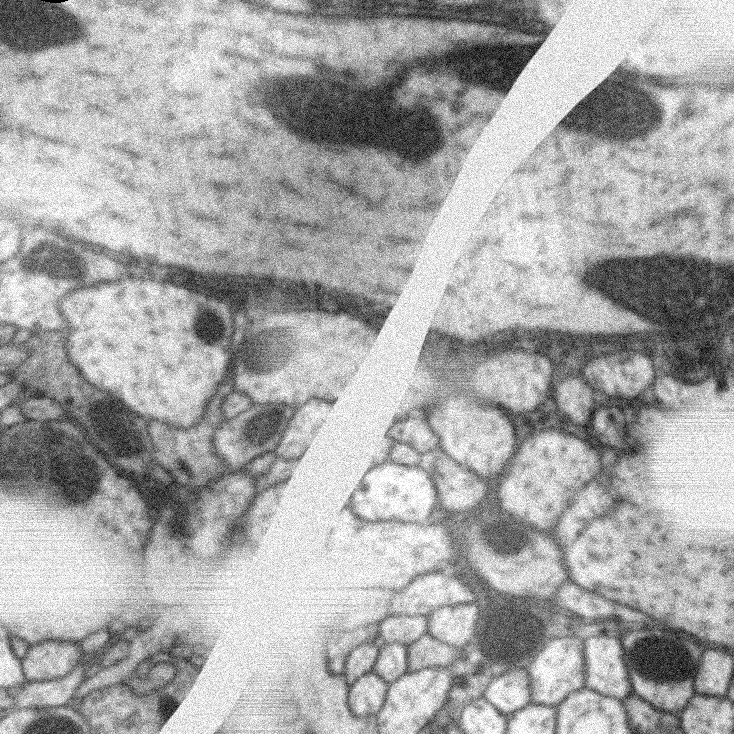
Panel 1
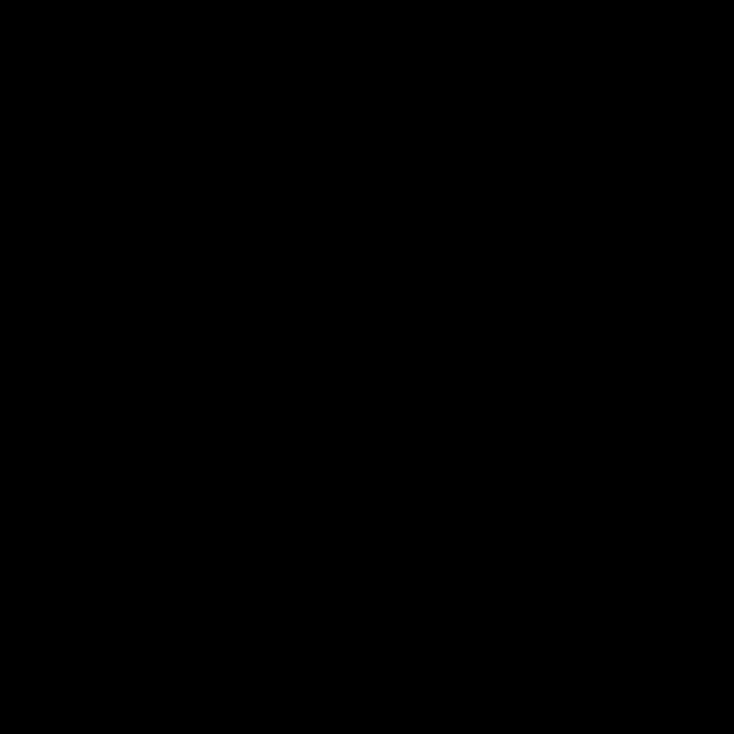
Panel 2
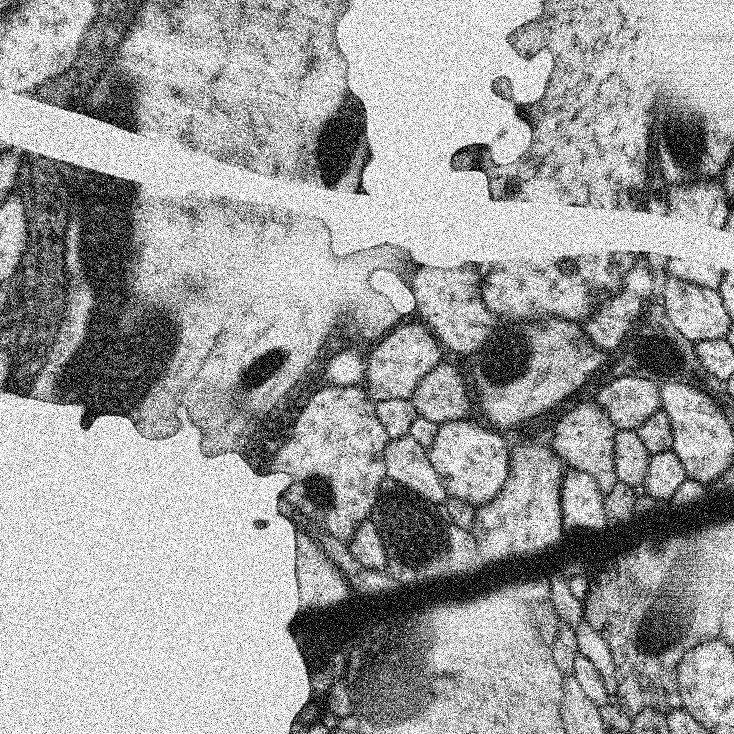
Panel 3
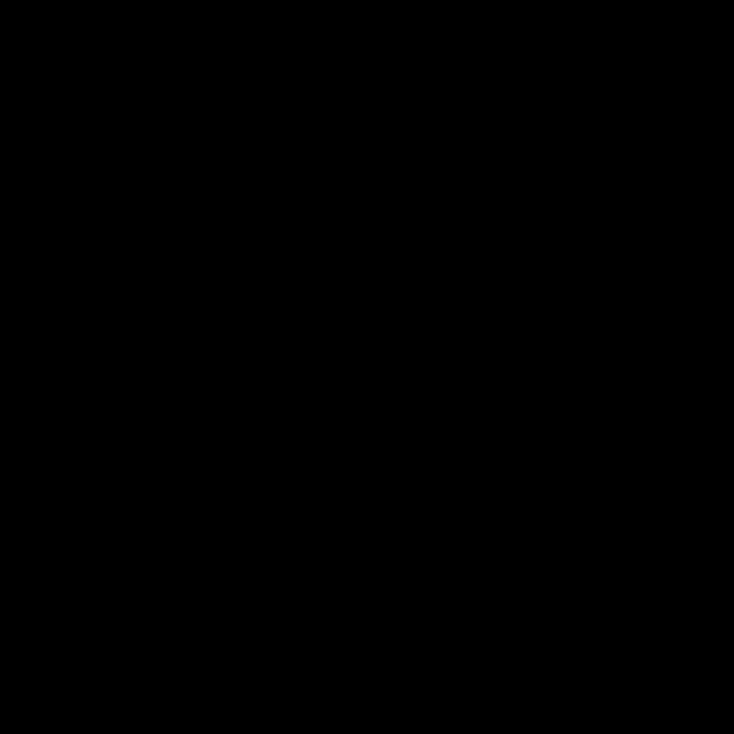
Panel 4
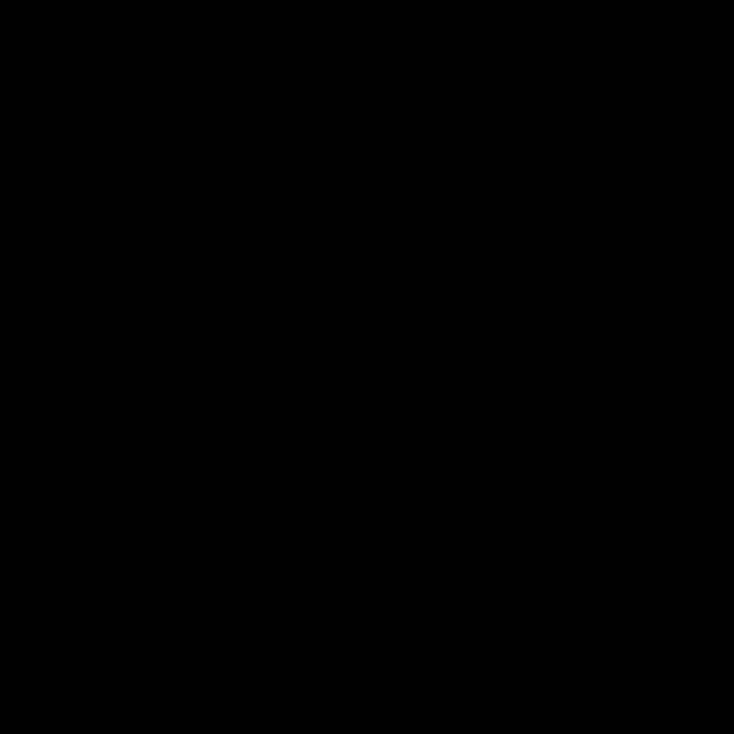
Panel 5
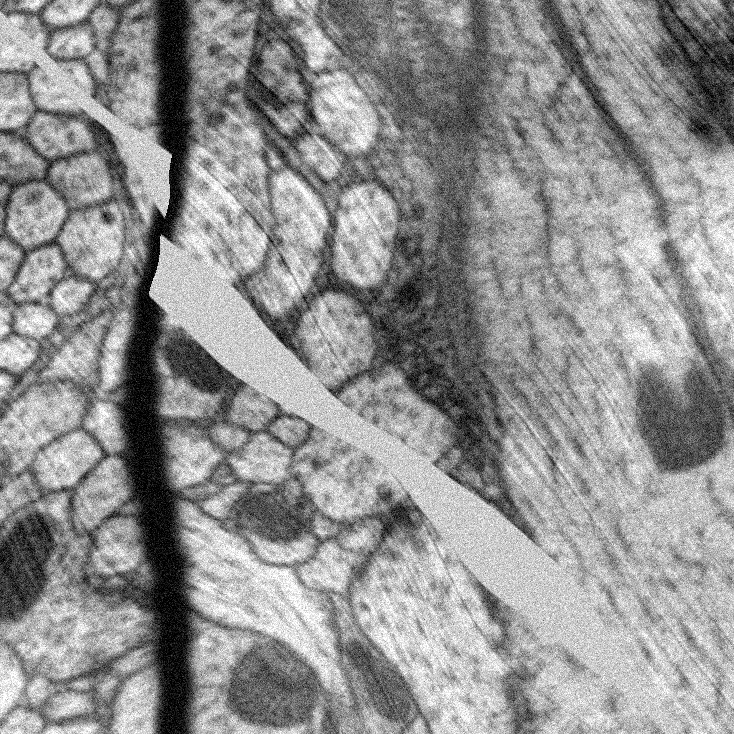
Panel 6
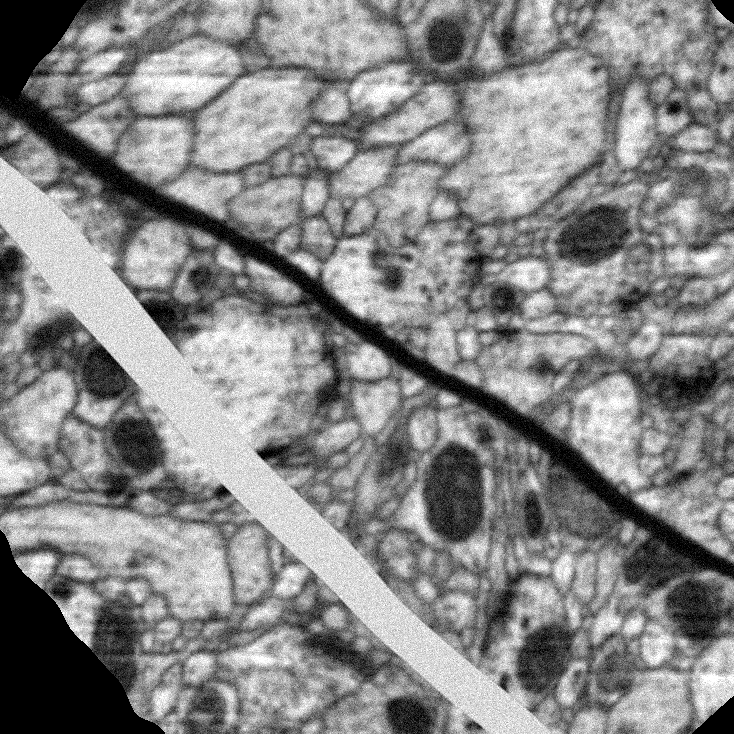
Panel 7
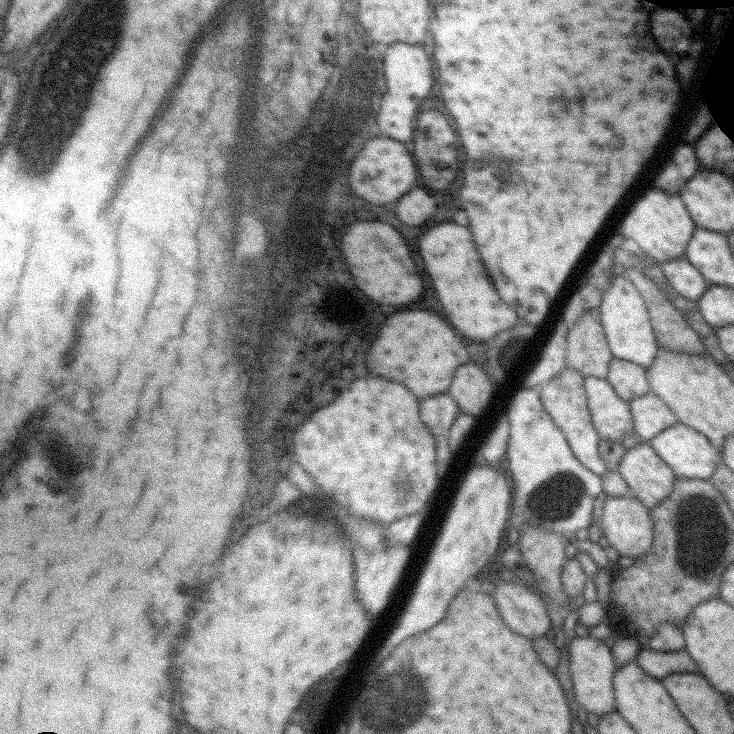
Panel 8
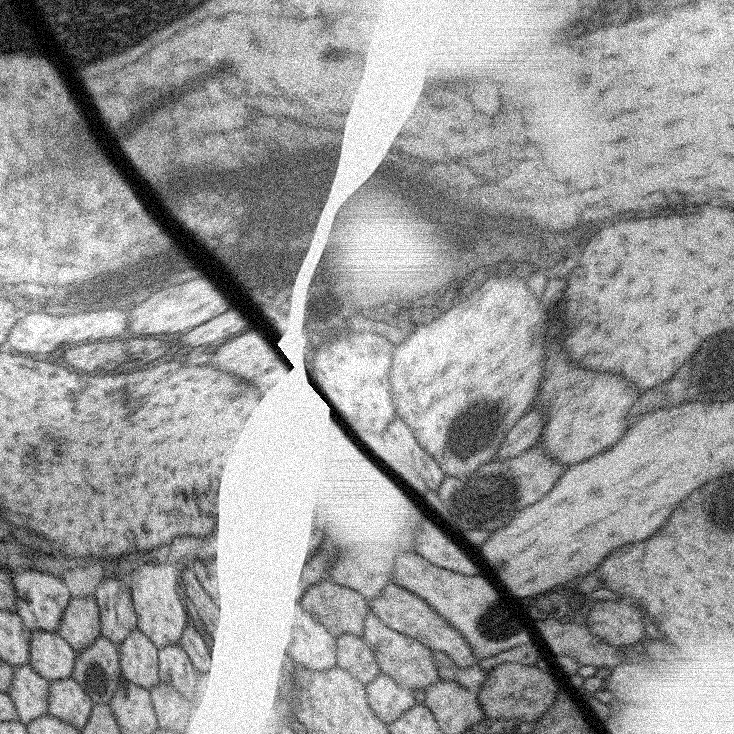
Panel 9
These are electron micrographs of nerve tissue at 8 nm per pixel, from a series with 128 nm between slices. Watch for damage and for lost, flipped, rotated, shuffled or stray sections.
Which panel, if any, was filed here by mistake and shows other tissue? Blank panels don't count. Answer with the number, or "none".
7

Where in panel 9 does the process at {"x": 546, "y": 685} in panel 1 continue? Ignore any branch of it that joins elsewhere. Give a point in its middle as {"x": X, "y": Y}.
{"x": 158, "y": 609}

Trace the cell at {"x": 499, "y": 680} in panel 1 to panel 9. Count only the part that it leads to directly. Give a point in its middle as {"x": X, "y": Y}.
{"x": 194, "y": 646}

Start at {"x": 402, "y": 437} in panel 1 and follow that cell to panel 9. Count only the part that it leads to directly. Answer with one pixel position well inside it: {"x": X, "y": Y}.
{"x": 400, "y": 442}

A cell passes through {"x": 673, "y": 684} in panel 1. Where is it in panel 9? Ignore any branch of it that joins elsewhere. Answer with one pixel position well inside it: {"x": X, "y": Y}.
{"x": 83, "y": 623}

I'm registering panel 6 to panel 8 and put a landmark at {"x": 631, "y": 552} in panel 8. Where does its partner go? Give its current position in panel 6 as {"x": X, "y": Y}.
{"x": 100, "y": 578}

